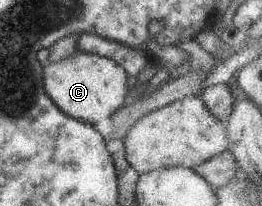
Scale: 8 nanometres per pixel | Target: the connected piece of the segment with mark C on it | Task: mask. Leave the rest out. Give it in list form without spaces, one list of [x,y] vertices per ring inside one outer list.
[[[75,50],[62,60],[41,69],[42,88],[48,98],[66,116],[101,127],[105,120],[122,107],[128,86],[126,73],[118,63],[92,53]]]

